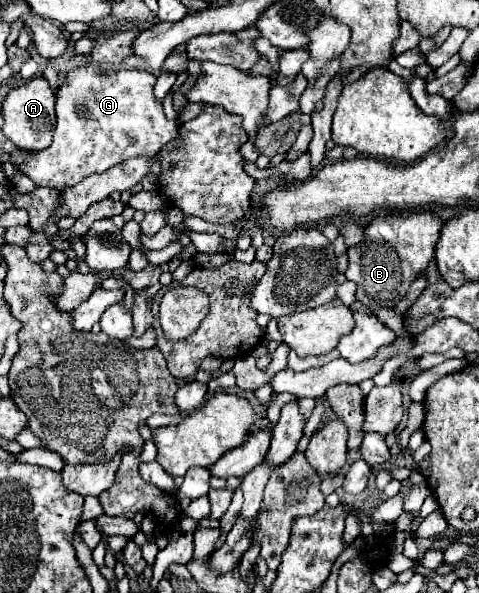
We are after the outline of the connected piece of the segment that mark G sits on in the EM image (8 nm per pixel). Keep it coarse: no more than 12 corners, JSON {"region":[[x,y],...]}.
{"region":[[69,70],[49,148],[21,164],[69,188],[179,134],[145,70]]}

